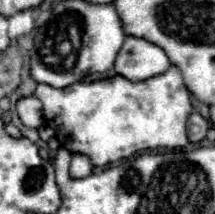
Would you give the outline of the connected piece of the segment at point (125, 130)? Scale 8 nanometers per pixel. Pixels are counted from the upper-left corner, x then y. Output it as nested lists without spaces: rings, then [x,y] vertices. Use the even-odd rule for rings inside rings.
[[[170,66],[164,74],[148,78],[144,82],[130,82],[124,76],[114,76],[96,82],[76,82],[62,90],[38,84],[36,98],[44,104],[44,122],[56,132],[56,138],[70,152],[86,154],[94,166],[104,168],[122,158],[130,158],[140,150],[156,150],[156,148],[184,148],[188,144],[186,138],[186,118],[192,112],[190,92],[182,82],[182,74],[176,66]]]

